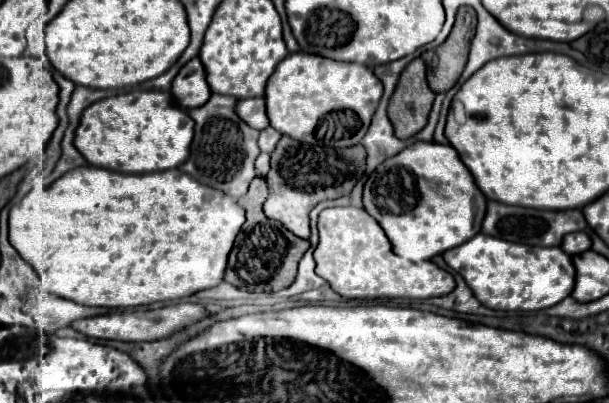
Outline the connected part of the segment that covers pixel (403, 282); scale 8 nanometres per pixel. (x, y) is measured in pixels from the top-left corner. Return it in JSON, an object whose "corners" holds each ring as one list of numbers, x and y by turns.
{"corners":[[326,208,322,210,318,218,318,230,320,230,320,244,314,250,316,270,318,276,322,276,334,292,338,292,344,298,432,298,432,296,444,296,450,294,456,286,450,272,436,266,433,258,412,262,408,258,402,258,392,252,392,244,386,238,380,224,364,210,364,208]]}

